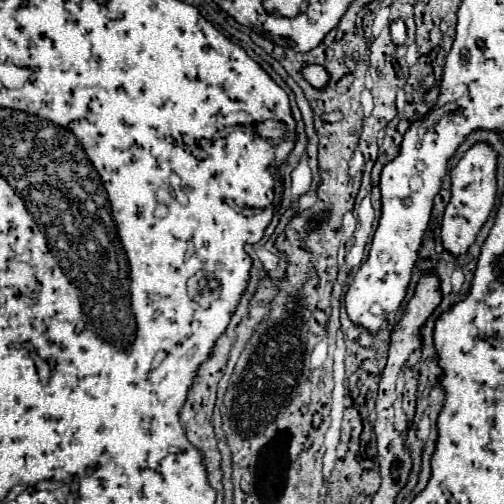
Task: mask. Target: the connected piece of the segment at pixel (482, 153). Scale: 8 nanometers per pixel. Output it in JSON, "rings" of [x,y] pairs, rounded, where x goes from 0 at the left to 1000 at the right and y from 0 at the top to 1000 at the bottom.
{"rings":[[[937,288],[909,327],[893,339],[897,391],[877,435],[877,482],[897,506],[917,506],[940,482],[952,450],[964,442],[984,391],[984,304],[972,288]]]}

